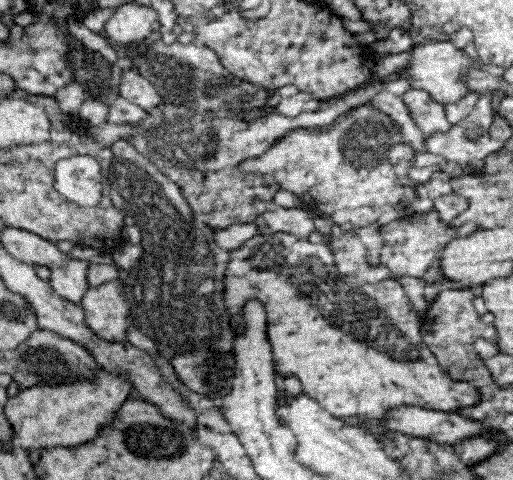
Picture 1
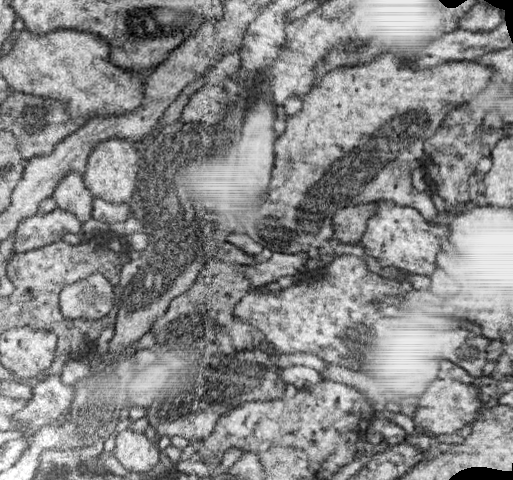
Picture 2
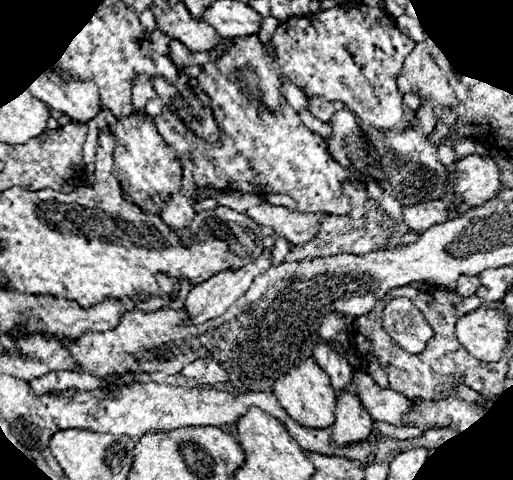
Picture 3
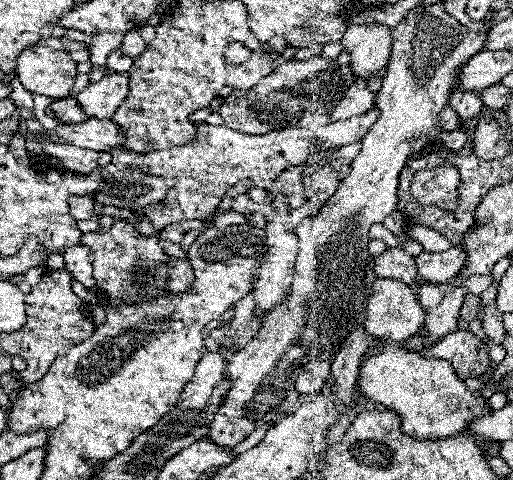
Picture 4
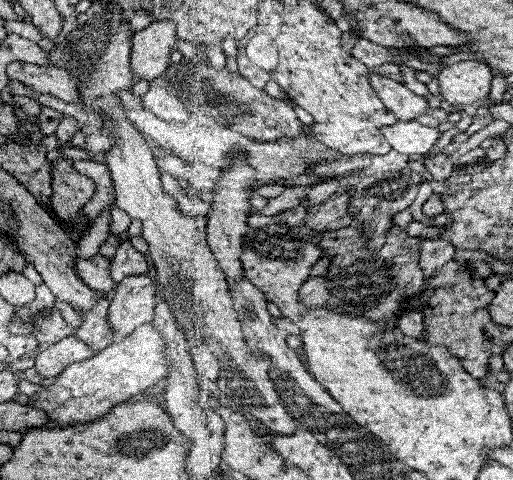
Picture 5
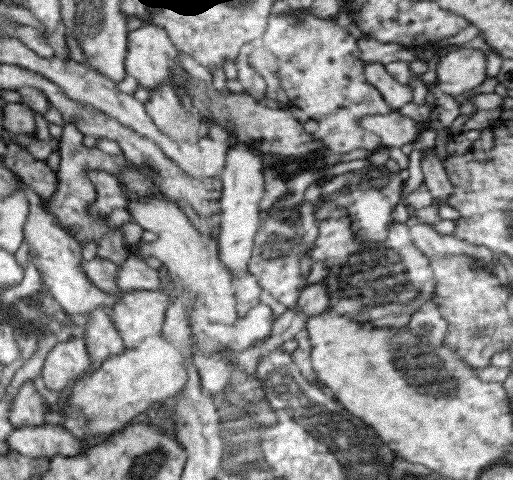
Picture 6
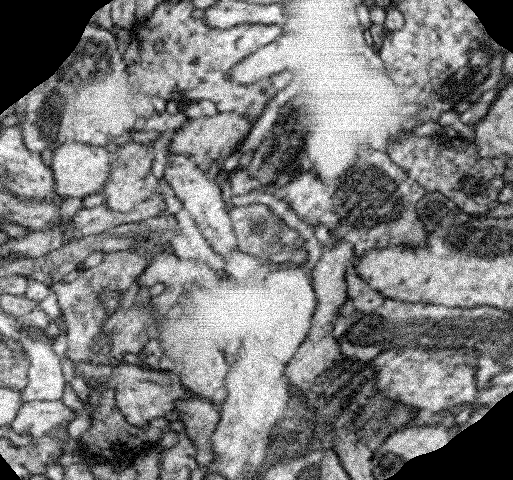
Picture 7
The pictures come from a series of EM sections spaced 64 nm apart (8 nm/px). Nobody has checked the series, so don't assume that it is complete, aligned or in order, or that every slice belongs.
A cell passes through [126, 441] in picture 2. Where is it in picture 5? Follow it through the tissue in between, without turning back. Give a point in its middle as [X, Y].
[151, 48]

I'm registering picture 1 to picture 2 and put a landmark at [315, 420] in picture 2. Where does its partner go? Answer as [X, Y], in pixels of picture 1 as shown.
[319, 63]

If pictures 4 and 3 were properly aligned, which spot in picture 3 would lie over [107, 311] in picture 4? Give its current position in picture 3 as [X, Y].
[96, 190]

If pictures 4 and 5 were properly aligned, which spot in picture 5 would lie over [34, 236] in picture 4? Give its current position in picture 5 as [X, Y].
[484, 230]

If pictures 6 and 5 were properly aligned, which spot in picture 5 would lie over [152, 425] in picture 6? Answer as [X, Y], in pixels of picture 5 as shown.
[146, 409]

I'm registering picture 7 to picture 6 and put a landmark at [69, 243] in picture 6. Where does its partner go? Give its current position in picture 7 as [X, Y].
[106, 363]

